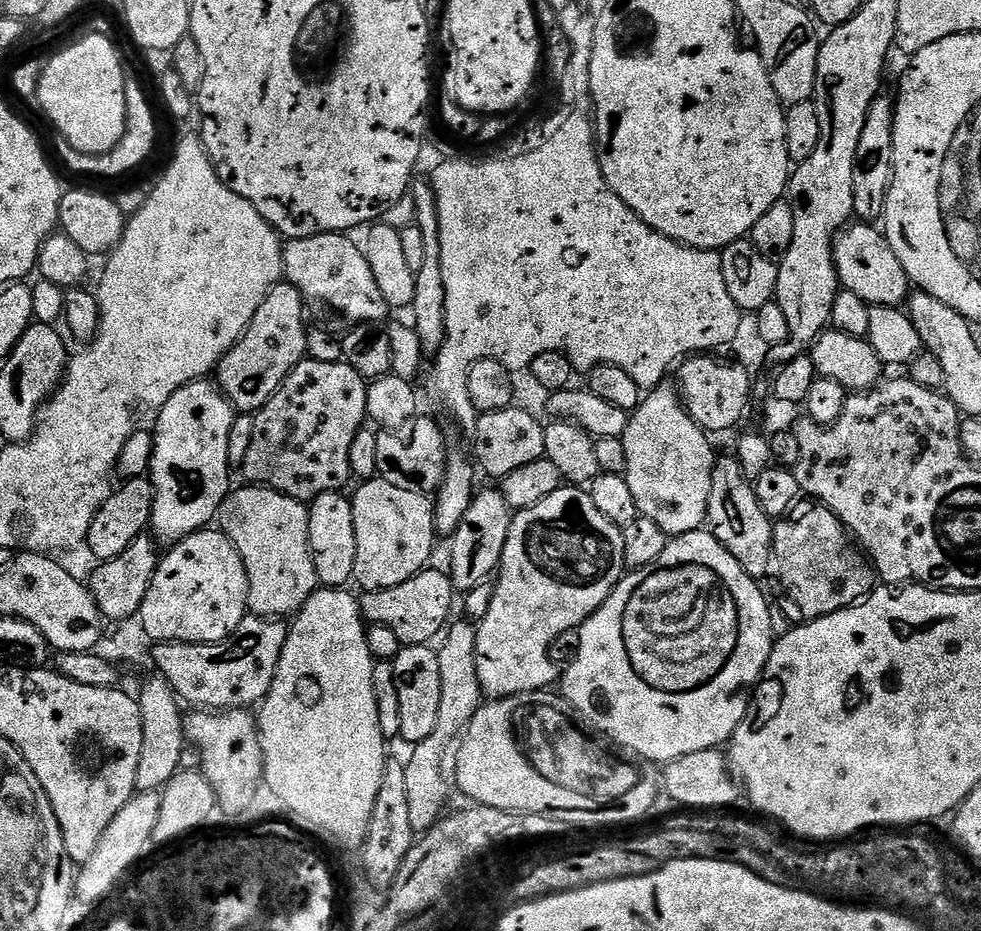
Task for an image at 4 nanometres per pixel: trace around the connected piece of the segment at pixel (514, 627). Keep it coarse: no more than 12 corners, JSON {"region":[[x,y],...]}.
{"region":[[583,487],[513,515],[476,628],[488,698],[558,680],[548,647],[625,572]]}

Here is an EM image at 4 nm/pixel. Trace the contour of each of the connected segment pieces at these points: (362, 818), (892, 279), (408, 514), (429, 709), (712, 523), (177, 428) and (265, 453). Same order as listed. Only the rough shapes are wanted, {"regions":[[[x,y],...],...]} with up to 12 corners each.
{"regions":[[[360,601],[295,613],[263,783],[359,849],[386,759]],[[879,227],[832,245],[839,287],[869,306],[903,305],[910,281]],[[365,479],[352,580],[402,586],[429,567],[436,510],[425,493]],[[405,644],[390,662],[399,739],[436,735],[439,651]],[[735,455],[712,467],[707,527],[757,578],[773,521]],[[201,378],[154,417],[150,532],[171,546],[228,497],[234,409]],[[305,358],[255,413],[245,481],[341,491],[364,376]]]}

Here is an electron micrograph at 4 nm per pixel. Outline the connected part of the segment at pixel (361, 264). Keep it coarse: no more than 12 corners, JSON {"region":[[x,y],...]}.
{"region":[[339,232],[288,240],[283,279],[349,325],[390,309],[363,247]]}

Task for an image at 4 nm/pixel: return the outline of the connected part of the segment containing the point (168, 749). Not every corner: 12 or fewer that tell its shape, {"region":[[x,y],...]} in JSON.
{"region":[[159,674],[141,686],[136,790],[181,771],[181,705]]}

